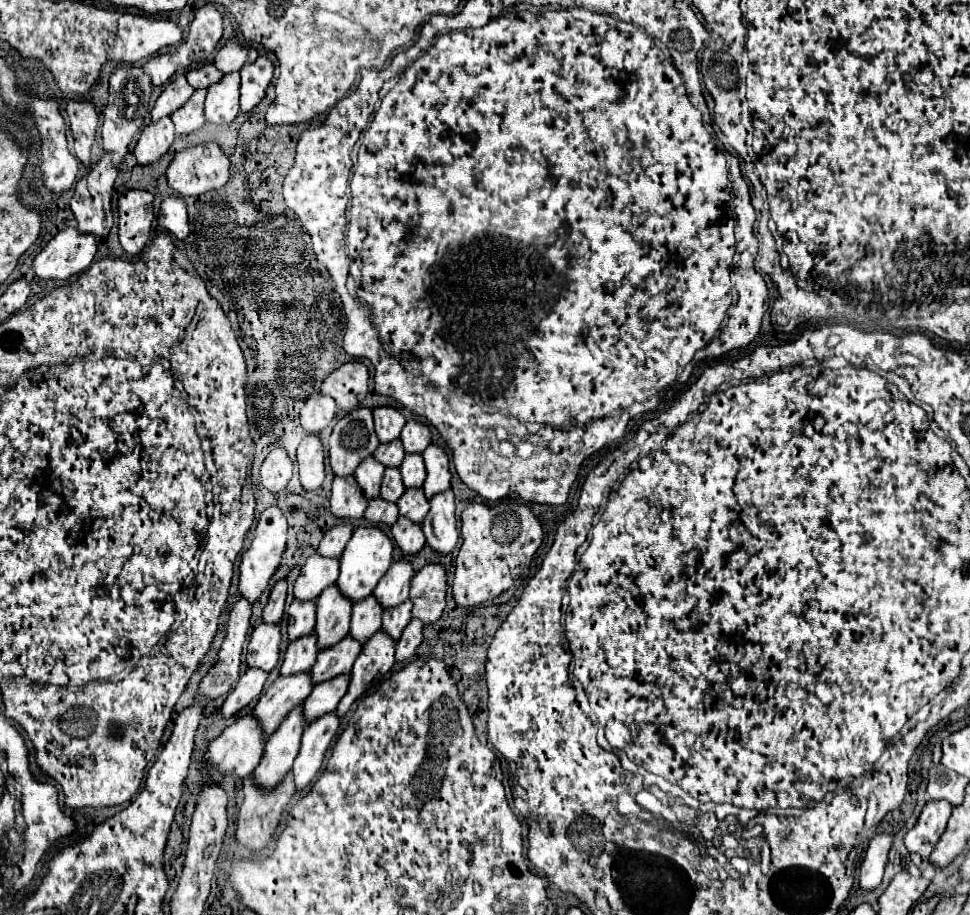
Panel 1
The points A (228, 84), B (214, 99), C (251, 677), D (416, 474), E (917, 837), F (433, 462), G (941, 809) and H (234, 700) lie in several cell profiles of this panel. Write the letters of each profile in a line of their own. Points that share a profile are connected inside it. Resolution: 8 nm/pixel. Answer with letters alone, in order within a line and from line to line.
A B
C H
D
E G
F

